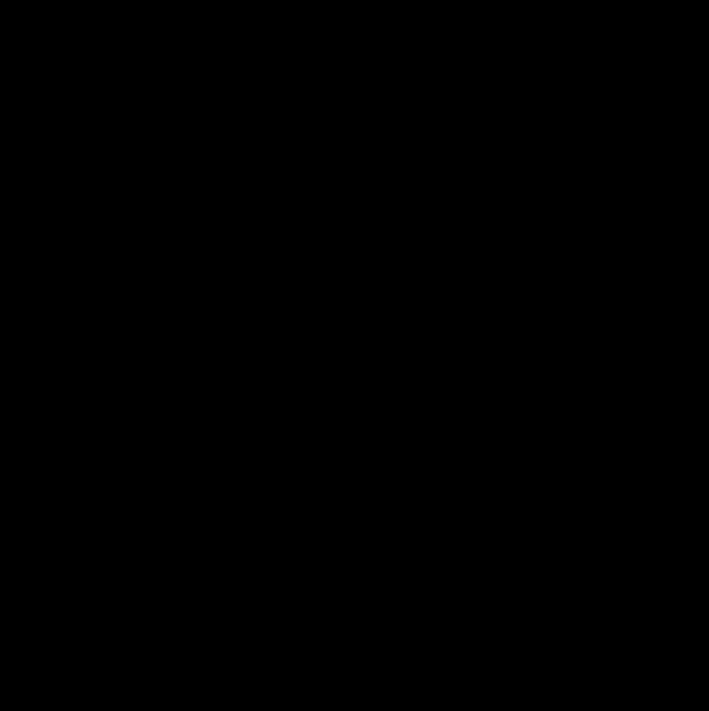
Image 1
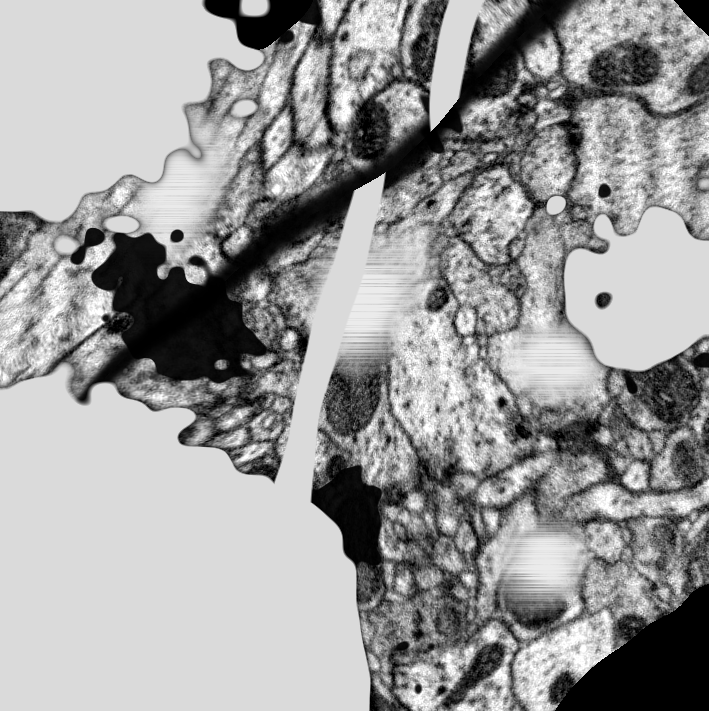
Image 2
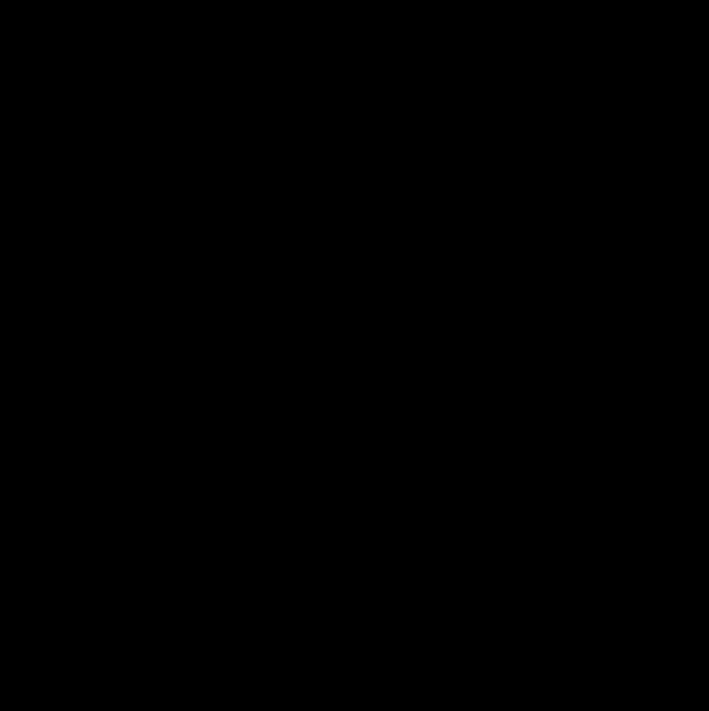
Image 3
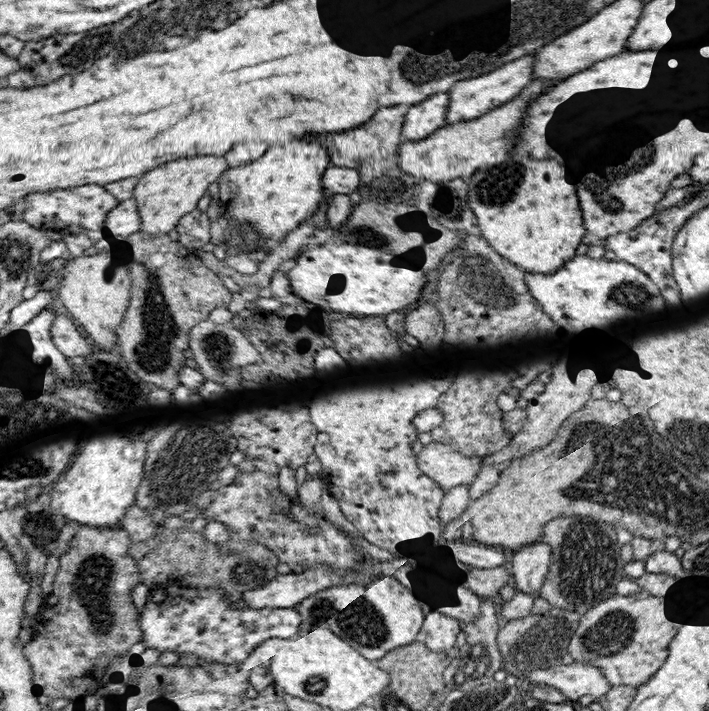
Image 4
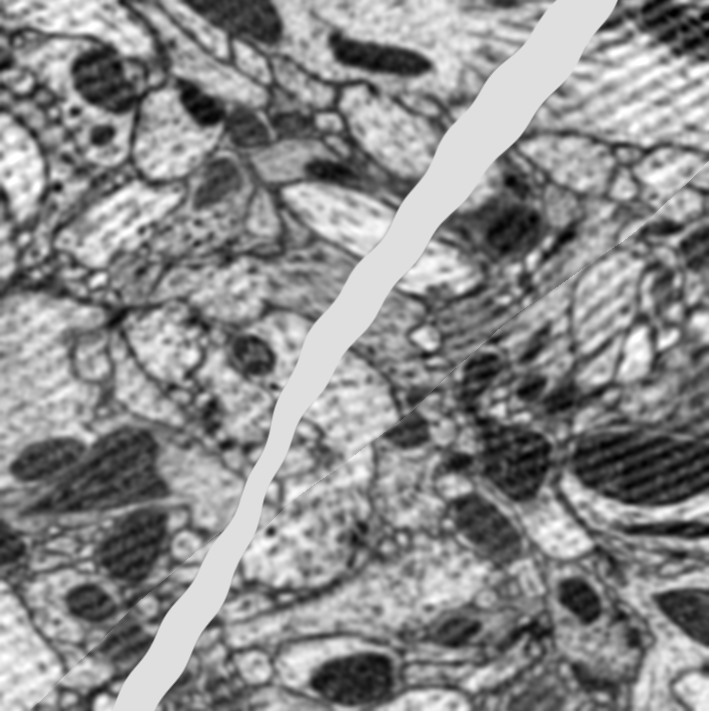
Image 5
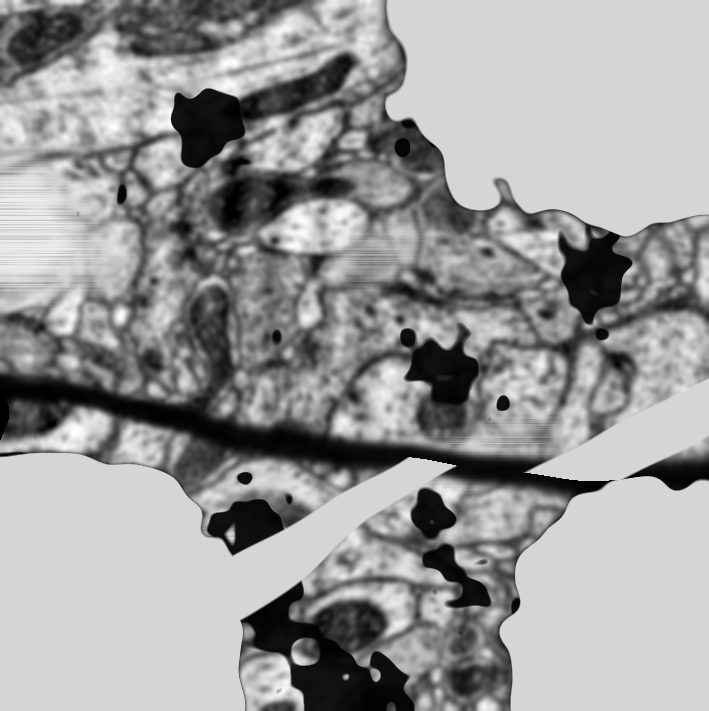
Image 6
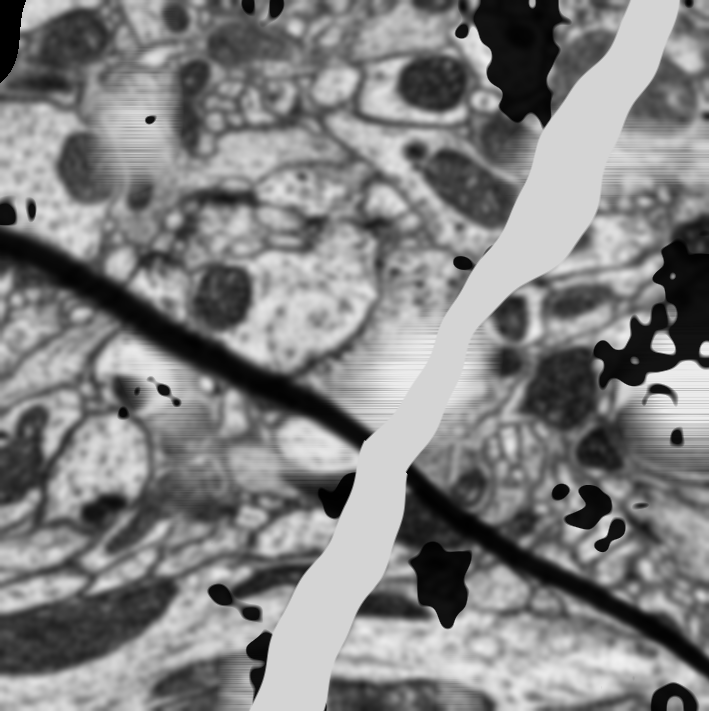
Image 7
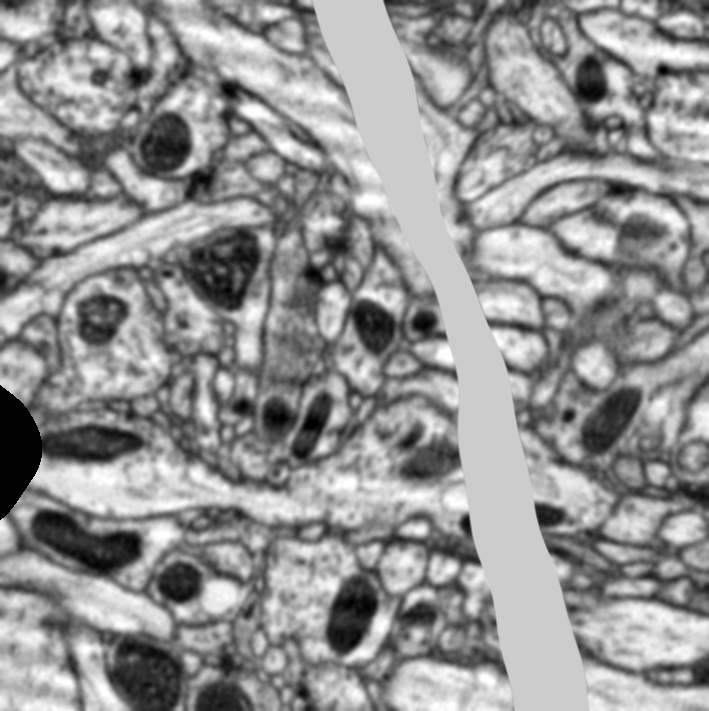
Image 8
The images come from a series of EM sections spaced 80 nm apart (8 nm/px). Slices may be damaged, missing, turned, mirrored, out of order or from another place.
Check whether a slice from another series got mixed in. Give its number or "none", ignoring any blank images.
8

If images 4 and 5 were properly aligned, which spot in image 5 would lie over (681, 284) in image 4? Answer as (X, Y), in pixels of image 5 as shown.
(35, 216)

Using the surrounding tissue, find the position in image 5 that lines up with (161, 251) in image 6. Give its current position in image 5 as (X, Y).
(552, 299)

